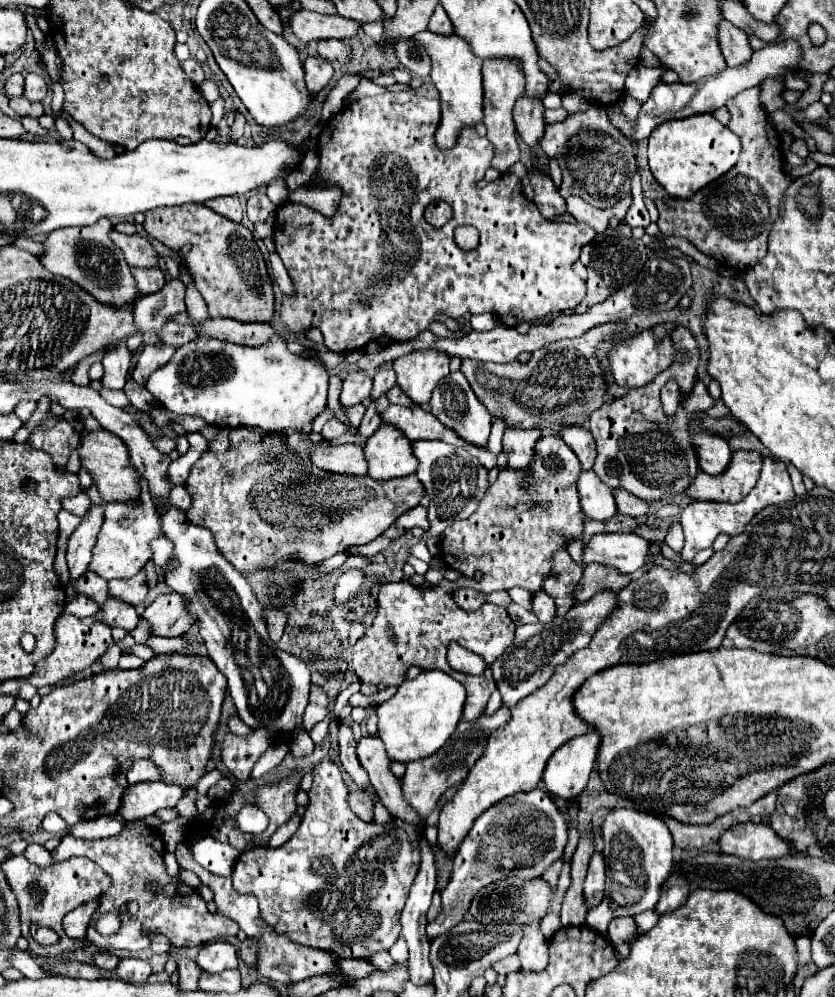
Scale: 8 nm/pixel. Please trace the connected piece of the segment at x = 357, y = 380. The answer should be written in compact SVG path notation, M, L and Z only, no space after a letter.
M351 373L343 379L343 389L341 389L341 403L345 407L351 407L351 405L357 405L357 403L363 403L363 399L369 397L371 393L371 385L373 385L373 379L369 373Z

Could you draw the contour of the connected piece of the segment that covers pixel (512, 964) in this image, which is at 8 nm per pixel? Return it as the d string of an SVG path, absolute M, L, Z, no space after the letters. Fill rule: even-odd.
M511 955L511 957L505 957L505 959L497 961L497 963L493 963L491 967L493 967L497 973L507 975L509 971L519 971L519 969L521 969L521 963L519 963L517 955Z

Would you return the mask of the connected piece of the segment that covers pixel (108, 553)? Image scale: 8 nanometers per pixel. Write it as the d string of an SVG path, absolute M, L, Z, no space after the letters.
M141 481L141 495L129 503L105 503L105 519L93 547L93 559L89 571L101 575L103 579L131 579L141 571L141 567L151 559L147 543L161 533L161 519L153 507L149 485Z

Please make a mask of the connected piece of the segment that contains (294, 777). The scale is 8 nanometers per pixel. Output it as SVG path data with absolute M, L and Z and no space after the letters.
M294 770L279 785L269 785L269 787L257 789L257 797L259 797L257 807L263 809L265 815L269 817L269 829L261 837L261 845L267 845L271 835L281 825L285 825L291 819L291 815L295 813L295 809L297 809L295 793L297 793L297 787L299 787L299 781L302 780L302 777L300 771Z

